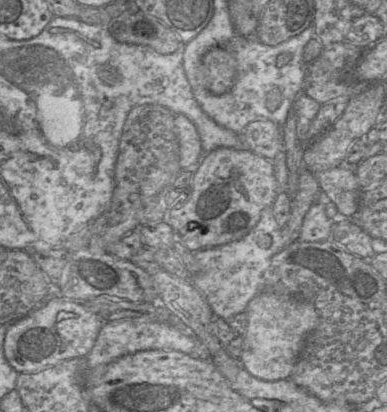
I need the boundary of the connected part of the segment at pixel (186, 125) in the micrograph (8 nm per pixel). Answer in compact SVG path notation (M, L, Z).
M176 114L174 123L179 142L180 166L183 170L198 163L204 151L197 129L189 118L183 114Z

